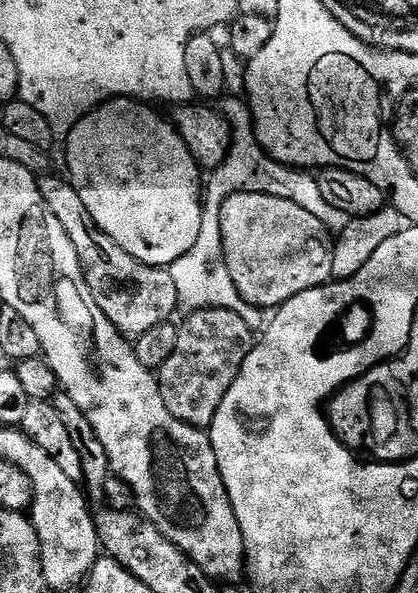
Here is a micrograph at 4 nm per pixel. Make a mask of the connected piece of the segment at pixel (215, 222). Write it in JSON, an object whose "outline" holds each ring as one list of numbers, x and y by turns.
{"outline":[[225,97,220,100,219,110,229,123,229,129,233,132,233,140,229,142,229,152,216,171,208,176,207,186,203,191,203,206,201,209,201,224,199,225,199,238,195,245,179,257,173,266,168,268,171,277,175,281,177,290,177,306,182,312,192,313,203,309,231,309,231,313,239,313,243,321,254,329,260,328,262,308,253,307,235,289,235,283,231,281,231,273,227,273,227,265,223,257,223,241,221,240,221,206,227,201,229,195,235,193,263,193,271,197,283,197,287,201,295,201,307,213,319,217,325,228,331,233,337,233,348,225,334,240,332,251,332,275,334,280,350,279,370,260,384,241,397,235,399,230,399,216,392,207,384,207,373,215,350,217,343,213,343,209,335,209,319,193,319,185,316,178,308,170,295,167,286,167,277,159,272,159,267,151,261,147,257,135,253,132,253,113,249,109,248,102]]}

